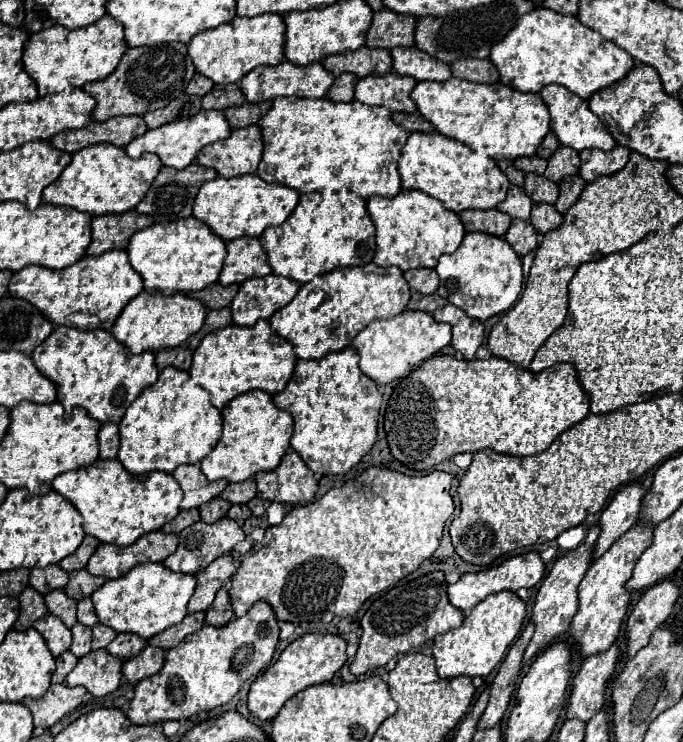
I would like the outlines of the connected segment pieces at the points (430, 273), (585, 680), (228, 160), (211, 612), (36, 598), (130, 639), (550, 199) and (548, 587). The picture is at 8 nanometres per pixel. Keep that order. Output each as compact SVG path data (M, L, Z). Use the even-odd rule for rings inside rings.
M412 269L404 273L404 279L412 291L422 295L432 295L438 289L438 273L434 269Z
M614 643L610 649L584 659L572 683L568 719L578 717L582 721L588 721L592 715L596 715L602 709L606 699L606 685L614 675L618 655L620 651L618 645Z
M260 127L234 129L228 139L206 145L198 155L196 163L212 167L220 177L238 177L254 173L262 157L262 133Z
M222 587L216 593L214 603L206 611L206 623L214 625L214 627L224 627L228 621L232 621L232 617L234 617L234 613L232 613L232 607L230 607L230 595Z
M26 587L18 599L20 599L20 617L14 623L14 629L18 629L18 631L30 629L36 619L48 615L48 609L44 605L44 597L36 589Z
M118 633L116 639L106 647L106 651L120 659L132 659L144 649L144 645L146 641L134 633Z
M526 173L524 175L524 191L534 203L556 203L558 199L558 185L542 175Z
M592 525L586 531L584 541L576 549L572 549L572 551L564 553L562 557L558 557L552 571L542 581L542 585L538 589L538 595L536 595L534 613L532 613L532 621L536 623L536 631L534 631L534 637L532 637L526 653L524 653L524 661L532 661L532 657L536 657L538 651L544 651L552 641L562 637L566 633L566 629L570 627L572 617L578 611L578 585L584 579L584 575L586 575L586 571L592 563L592 551L594 551L594 543L596 543L598 535L600 535L600 525Z

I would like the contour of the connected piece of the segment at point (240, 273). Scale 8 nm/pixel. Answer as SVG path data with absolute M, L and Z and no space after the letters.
M236 239L226 243L226 259L222 273L218 277L218 283L222 285L232 285L232 283L242 283L252 277L266 277L270 271L270 265L266 261L264 249L258 239Z

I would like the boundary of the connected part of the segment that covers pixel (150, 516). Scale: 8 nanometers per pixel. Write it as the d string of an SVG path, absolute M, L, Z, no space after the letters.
M102 459L78 471L62 473L54 479L52 487L78 509L82 515L82 527L88 535L114 545L132 545L142 535L158 531L178 515L182 501L182 489L172 475L160 471L132 475L120 461Z

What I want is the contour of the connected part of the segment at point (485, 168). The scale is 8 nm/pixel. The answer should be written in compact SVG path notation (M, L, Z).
M410 133L402 147L398 173L402 189L422 191L444 203L446 209L460 213L466 209L494 209L508 191L508 179L498 169L496 161L486 155L470 151L460 141L448 139L438 133Z

